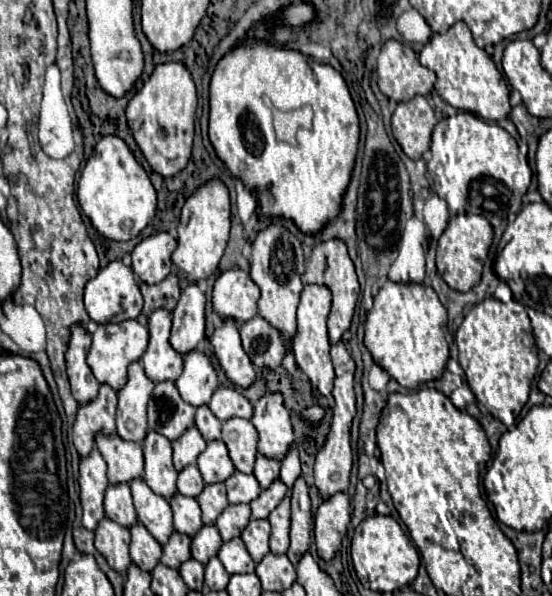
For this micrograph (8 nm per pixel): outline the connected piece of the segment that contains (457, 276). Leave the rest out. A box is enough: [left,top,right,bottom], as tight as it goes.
[436,213,492,291]

